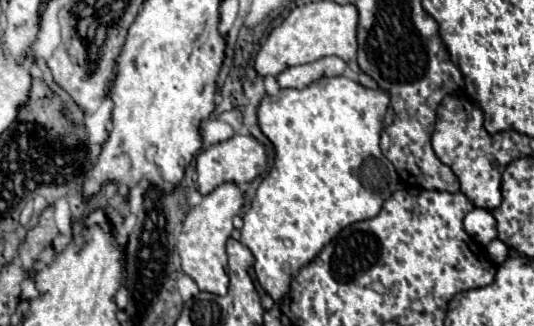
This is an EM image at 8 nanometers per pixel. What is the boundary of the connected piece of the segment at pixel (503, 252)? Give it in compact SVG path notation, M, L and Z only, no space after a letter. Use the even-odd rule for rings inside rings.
M494 239L488 247L486 247L486 255L490 259L494 259L494 263L504 263L504 259L508 257L508 247L504 247L504 243L500 243L498 239Z

